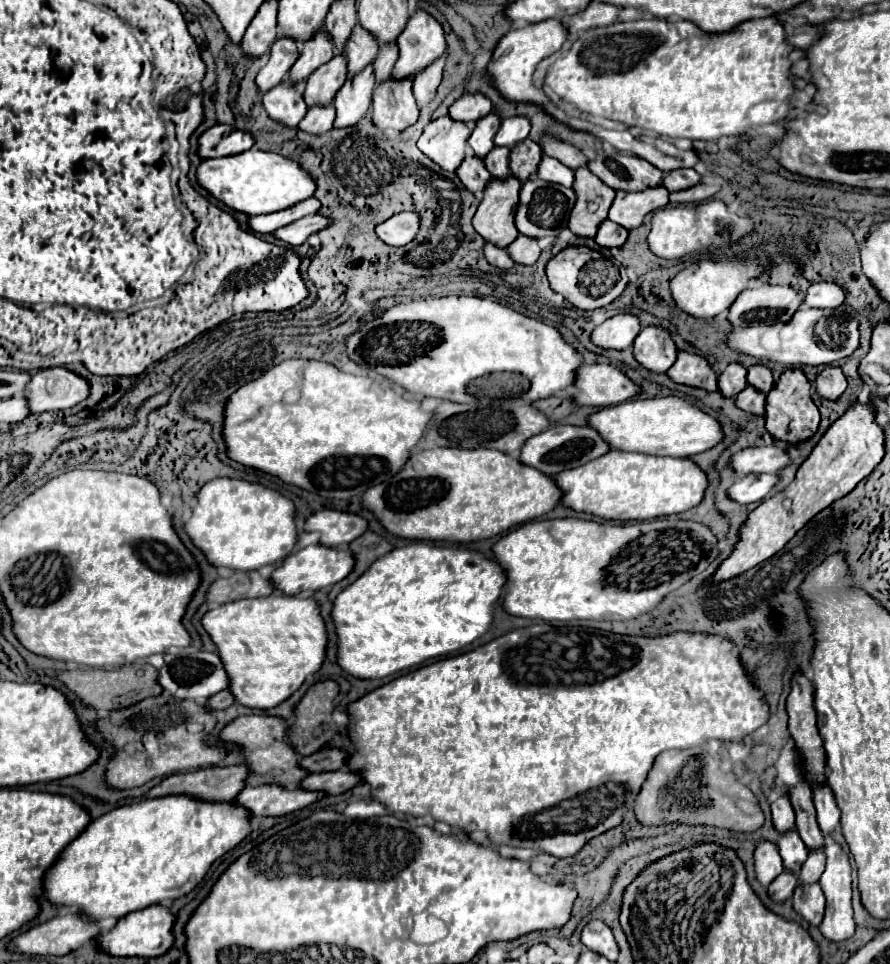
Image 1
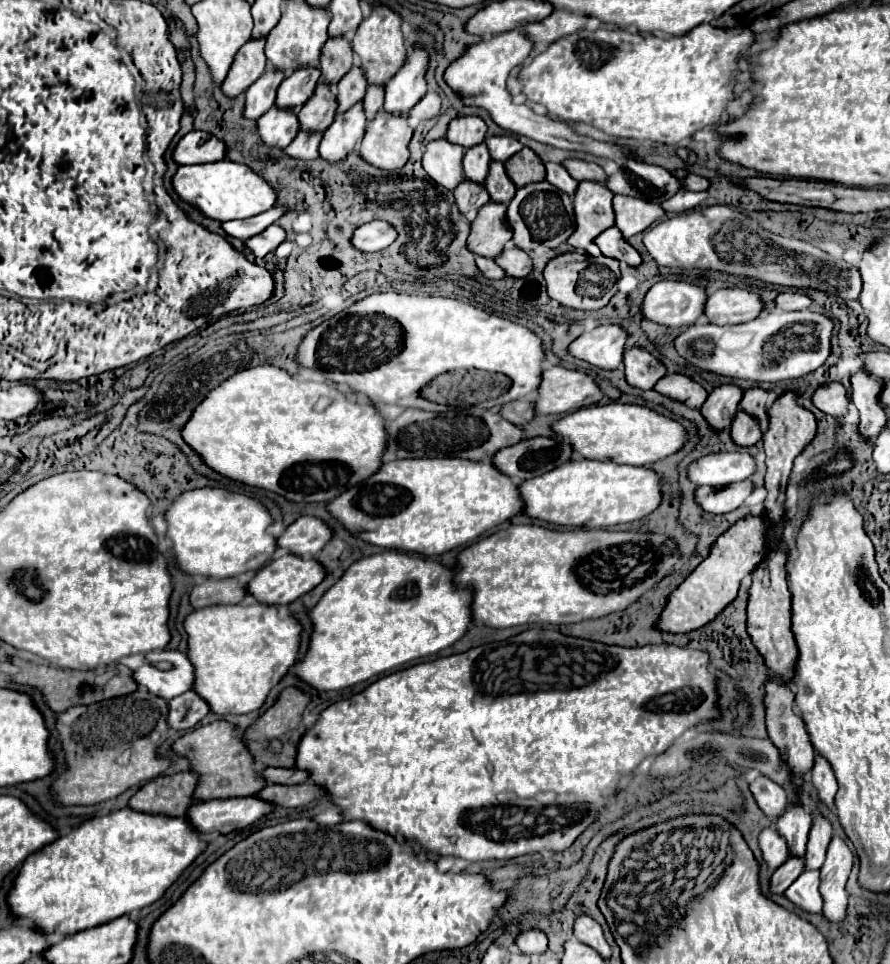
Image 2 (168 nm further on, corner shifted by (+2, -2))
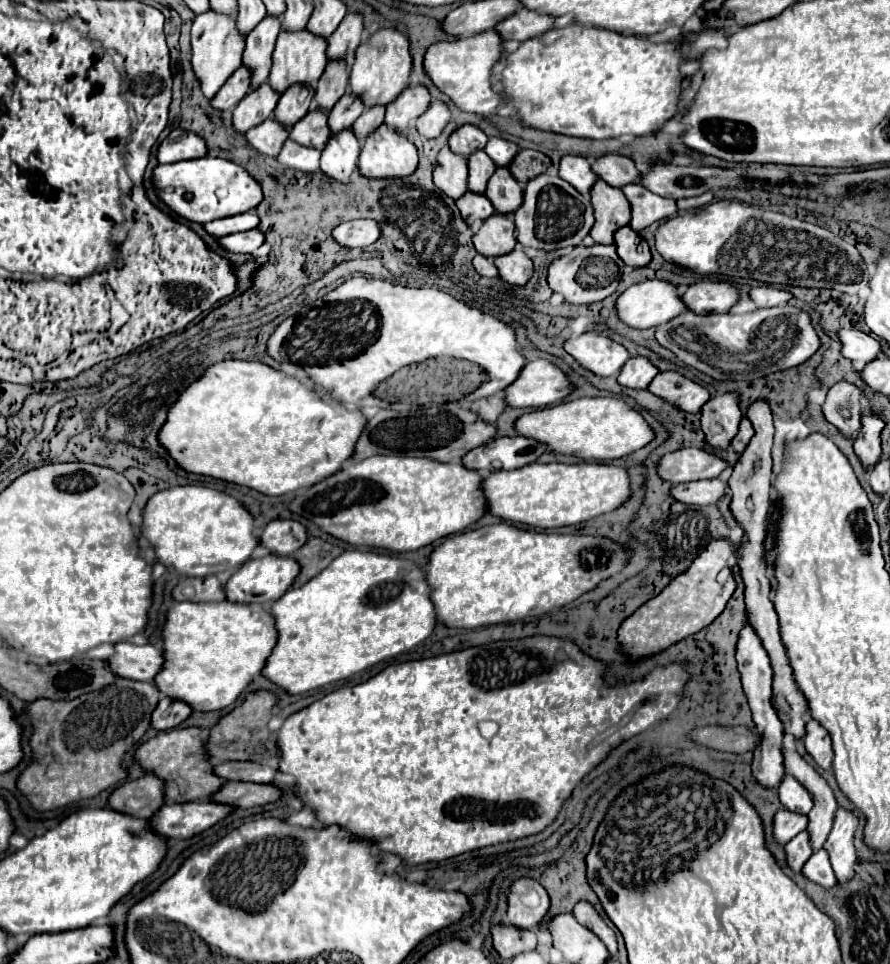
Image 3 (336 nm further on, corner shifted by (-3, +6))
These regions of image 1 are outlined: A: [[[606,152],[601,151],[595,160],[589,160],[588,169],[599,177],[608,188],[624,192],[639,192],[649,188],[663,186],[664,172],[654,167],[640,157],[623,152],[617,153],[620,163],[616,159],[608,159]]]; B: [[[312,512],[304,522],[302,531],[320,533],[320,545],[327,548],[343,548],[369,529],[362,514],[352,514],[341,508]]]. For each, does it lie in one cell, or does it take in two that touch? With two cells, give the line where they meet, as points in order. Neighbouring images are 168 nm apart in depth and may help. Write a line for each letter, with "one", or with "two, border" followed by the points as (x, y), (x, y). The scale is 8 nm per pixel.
A: one
B: one

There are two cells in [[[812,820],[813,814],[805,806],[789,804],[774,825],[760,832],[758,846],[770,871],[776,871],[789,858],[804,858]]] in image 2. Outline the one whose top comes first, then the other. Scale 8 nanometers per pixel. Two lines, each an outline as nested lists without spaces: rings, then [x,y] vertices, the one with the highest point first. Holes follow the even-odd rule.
[[[789,804],[786,811],[774,820],[776,832],[787,843],[788,858],[804,858],[812,820],[810,810],[798,804]]]
[[[774,825],[764,828],[758,836],[758,846],[764,863],[770,871],[776,871],[788,860],[788,847],[785,839],[776,832]]]

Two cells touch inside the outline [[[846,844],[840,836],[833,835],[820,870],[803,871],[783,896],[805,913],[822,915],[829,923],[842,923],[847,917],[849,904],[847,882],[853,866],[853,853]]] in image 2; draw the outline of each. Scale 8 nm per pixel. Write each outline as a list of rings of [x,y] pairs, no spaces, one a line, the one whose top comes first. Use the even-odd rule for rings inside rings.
[[[833,835],[819,870],[819,893],[823,899],[822,916],[829,923],[842,923],[847,917],[847,882],[853,866],[853,853],[846,844],[840,836]]]
[[[805,870],[783,896],[805,913],[821,916],[823,899],[819,893],[819,883],[819,870]]]

